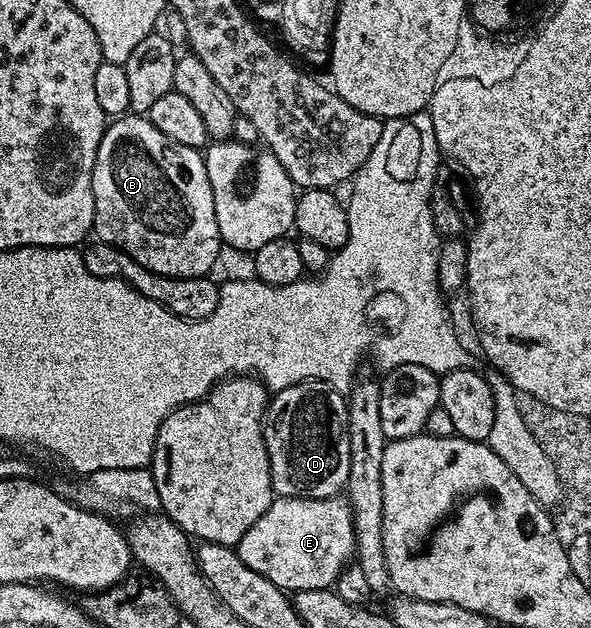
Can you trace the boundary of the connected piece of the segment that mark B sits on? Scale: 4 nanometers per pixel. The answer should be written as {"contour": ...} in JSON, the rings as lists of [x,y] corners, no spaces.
{"contour":[[[126,114],[106,127],[99,142],[93,167],[95,218],[92,235],[107,242],[123,254],[135,258],[139,266],[147,266],[155,274],[171,278],[209,276],[221,256],[223,245],[219,222],[215,222],[215,198],[207,178],[205,157],[198,149],[171,142],[167,134],[159,134],[145,114]]]}

